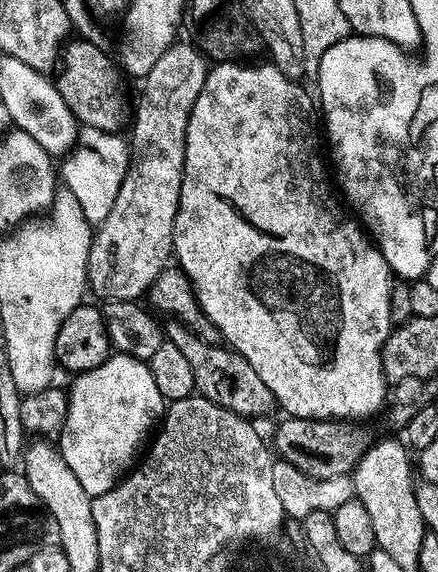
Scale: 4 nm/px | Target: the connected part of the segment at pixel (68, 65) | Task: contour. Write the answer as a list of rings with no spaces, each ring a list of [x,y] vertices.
[[[79,37],[73,38],[63,48],[62,62],[58,67],[60,76],[55,76],[54,82],[56,88],[62,93],[62,101],[68,106],[72,116],[76,118],[77,124],[116,133],[121,130],[119,127],[124,123],[124,87],[120,84],[120,75],[116,72],[116,67],[112,64],[108,53],[105,48],[95,47],[94,44]]]

